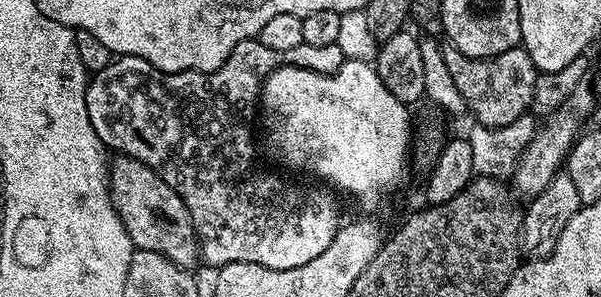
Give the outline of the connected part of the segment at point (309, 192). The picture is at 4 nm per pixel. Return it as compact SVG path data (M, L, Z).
M257 39L237 43L225 63L211 73L162 73L140 57L116 56L107 67L88 80L85 107L89 107L89 123L93 123L93 131L97 131L101 143L108 150L116 149L116 154L143 161L157 171L157 175L161 175L161 179L165 179L177 195L181 195L193 219L195 237L199 240L199 252L204 262L207 260L214 267L222 267L244 261L277 271L289 271L293 267L305 267L309 259L317 259L317 255L333 243L341 228L336 194L327 187L314 189L311 185L290 185L285 178L262 169L247 120L254 113L256 116L263 78L271 72L273 65L296 65L298 69L335 73L344 60L341 47L336 45L309 47L302 44L281 54L268 51Z

